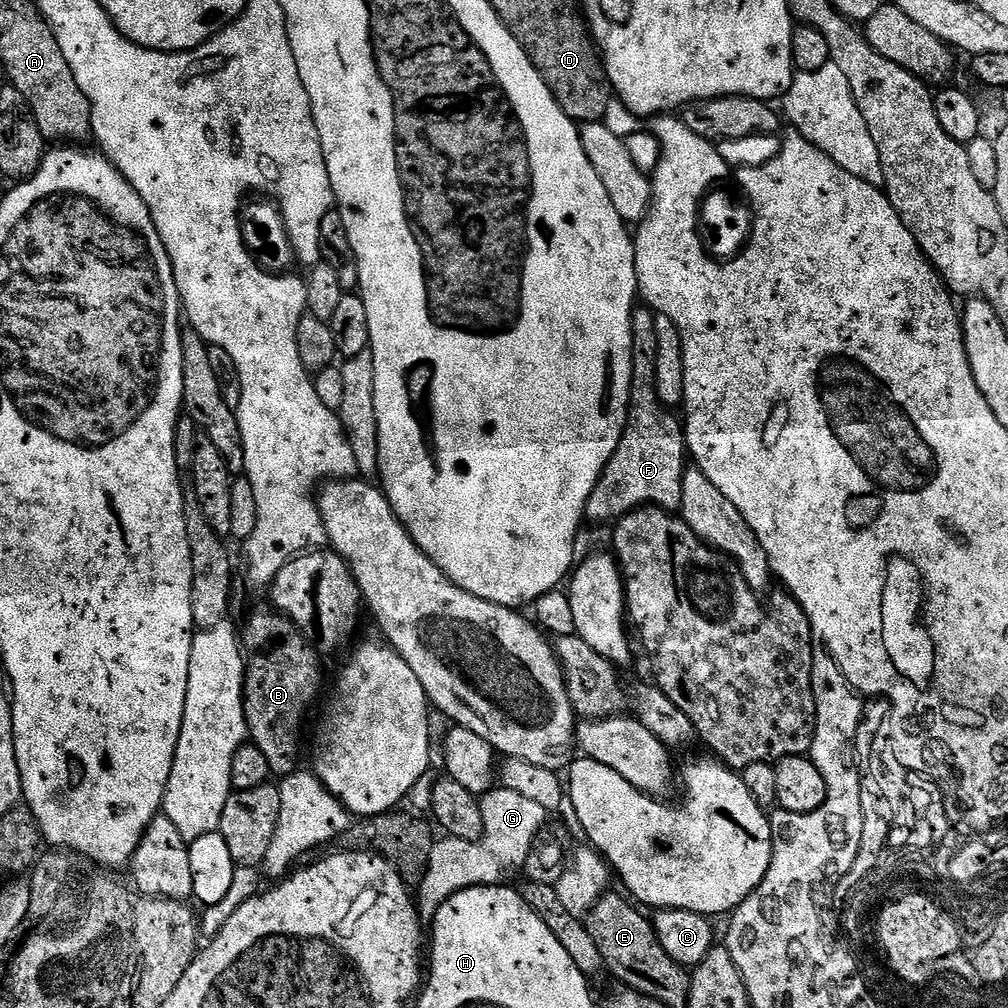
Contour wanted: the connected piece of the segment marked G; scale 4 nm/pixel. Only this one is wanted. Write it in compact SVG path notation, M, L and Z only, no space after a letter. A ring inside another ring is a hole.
M503 786L492 789L479 801L484 832L481 840L446 836L443 837L444 840L439 839L433 843L427 872L416 890L417 912L423 925L431 925L441 906L457 892L499 884L509 872L521 871L548 818L548 811L537 802Z

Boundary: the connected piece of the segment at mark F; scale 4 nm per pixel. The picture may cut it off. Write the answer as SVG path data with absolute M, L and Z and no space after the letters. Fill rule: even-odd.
M647 306L632 309L632 396L628 400L628 421L618 450L602 470L586 502L584 514L593 525L611 525L635 508L655 506L675 513L682 506L686 428L681 417L665 408L658 398L654 382L658 350L656 318L657 313Z

